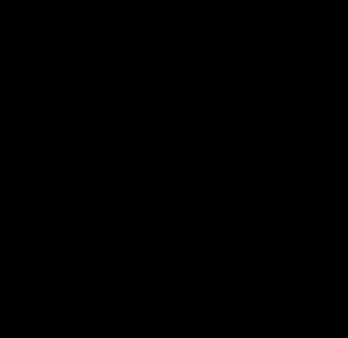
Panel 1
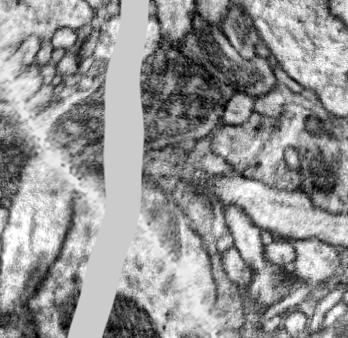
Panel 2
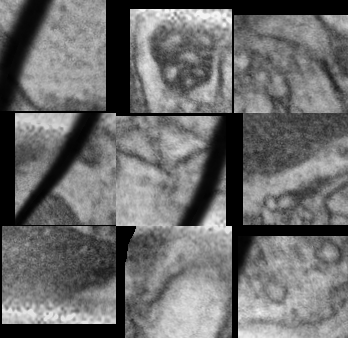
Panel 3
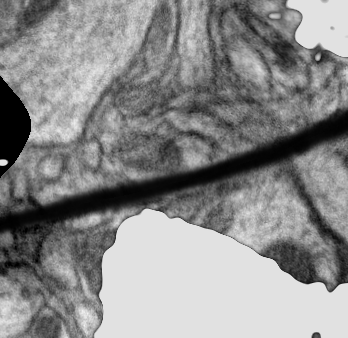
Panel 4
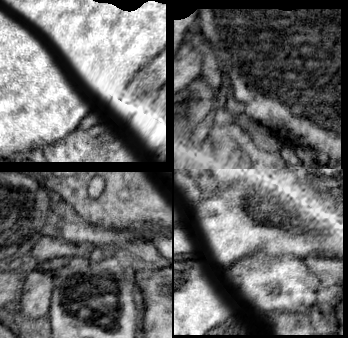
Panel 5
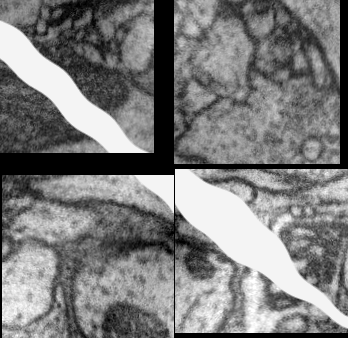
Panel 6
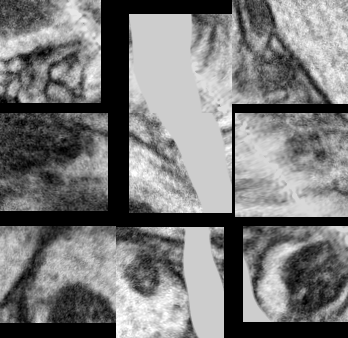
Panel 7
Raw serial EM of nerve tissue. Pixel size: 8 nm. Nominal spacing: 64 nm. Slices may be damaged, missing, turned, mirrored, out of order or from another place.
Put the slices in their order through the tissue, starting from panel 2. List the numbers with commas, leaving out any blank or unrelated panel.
2, 4, 7, 3, 6, 5

